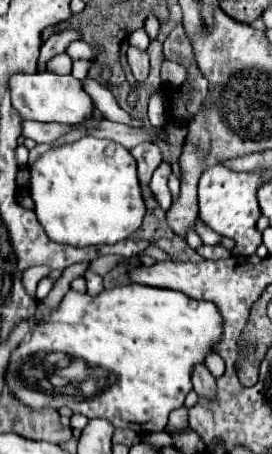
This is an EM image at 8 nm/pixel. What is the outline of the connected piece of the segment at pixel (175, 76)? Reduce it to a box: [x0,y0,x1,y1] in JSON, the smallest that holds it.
[160,60,186,87]

